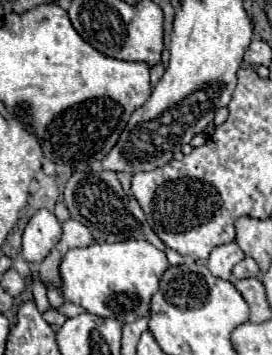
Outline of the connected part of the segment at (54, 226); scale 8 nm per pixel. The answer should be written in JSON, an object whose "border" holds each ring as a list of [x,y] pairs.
{"border":[[[47,209],[37,211],[23,231],[23,249],[21,249],[23,259],[27,263],[41,263],[49,255],[49,251],[57,245],[59,237],[61,223],[57,221],[57,217]]]}

